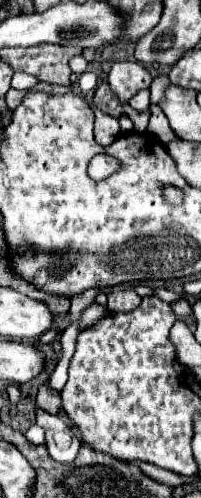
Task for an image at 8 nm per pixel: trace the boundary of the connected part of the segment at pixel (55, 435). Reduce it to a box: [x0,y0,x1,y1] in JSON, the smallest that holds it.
[36,407,82,463]

